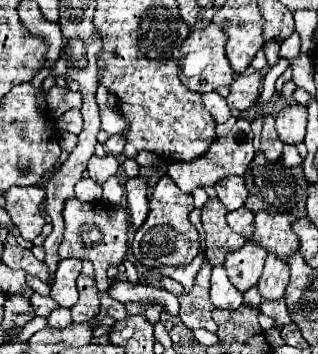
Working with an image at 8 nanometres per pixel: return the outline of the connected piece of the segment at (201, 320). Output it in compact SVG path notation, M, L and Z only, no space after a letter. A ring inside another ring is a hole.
M204 259L196 279L194 287L186 291L178 281L170 277L162 277L160 285L162 289L174 293L180 301L180 319L188 329L206 329L206 331L216 331L216 323L212 321L212 311L214 305L210 301L210 273L212 265Z

